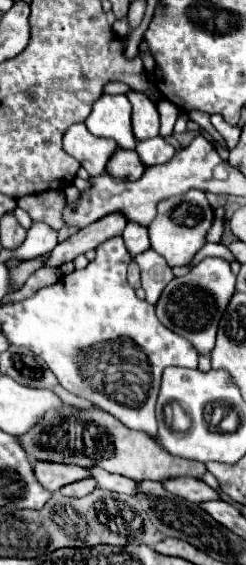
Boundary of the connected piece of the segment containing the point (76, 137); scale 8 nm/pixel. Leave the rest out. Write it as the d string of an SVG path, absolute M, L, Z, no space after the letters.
M75 123L63 135L63 149L75 157L89 177L105 173L105 165L117 151L117 143L101 137L93 137L83 123Z

